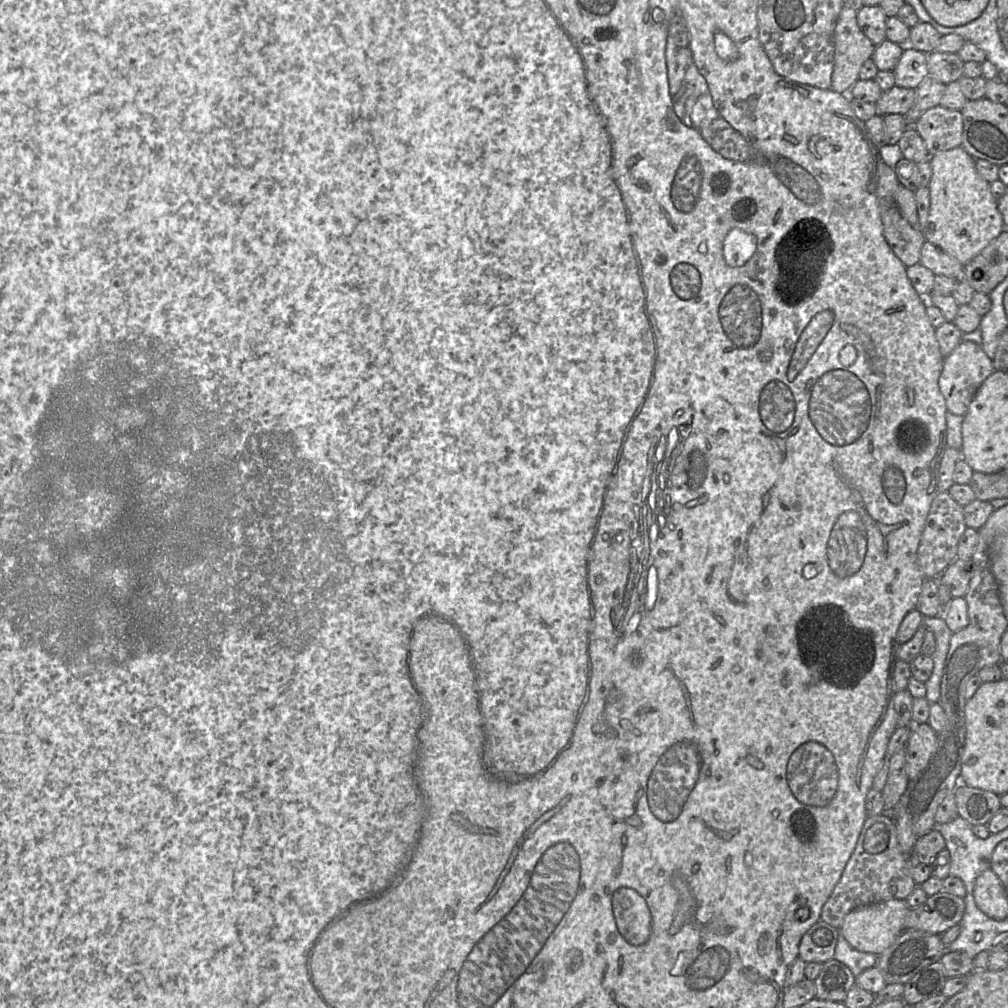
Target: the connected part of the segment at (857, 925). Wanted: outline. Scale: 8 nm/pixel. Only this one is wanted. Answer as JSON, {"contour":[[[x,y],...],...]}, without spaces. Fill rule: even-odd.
{"contour":[[[891,899],[859,906],[845,916],[839,932],[854,949],[880,955],[904,932],[904,921],[910,909],[905,899]]]}

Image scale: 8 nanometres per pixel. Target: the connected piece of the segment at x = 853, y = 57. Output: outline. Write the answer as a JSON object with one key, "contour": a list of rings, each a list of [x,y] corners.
{"contour":[[[842,6],[834,29],[834,68],[831,89],[848,94],[859,79],[866,60],[872,58],[875,45],[865,36],[857,23],[857,11]]]}

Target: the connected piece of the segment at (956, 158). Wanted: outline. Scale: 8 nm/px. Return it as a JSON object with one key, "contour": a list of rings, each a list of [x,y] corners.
{"contour":[[[962,146],[932,155],[929,157],[929,162],[932,176],[928,185],[929,215],[923,230],[925,240],[958,260],[962,265],[966,265],[1004,230],[1003,217],[997,206],[998,202],[992,195],[990,183],[977,172],[975,159]]]}

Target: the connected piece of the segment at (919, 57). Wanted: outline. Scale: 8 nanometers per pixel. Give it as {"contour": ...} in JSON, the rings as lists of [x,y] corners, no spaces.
{"contour":[[[905,46],[893,73],[895,86],[917,89],[929,77],[928,55],[911,46]]]}

